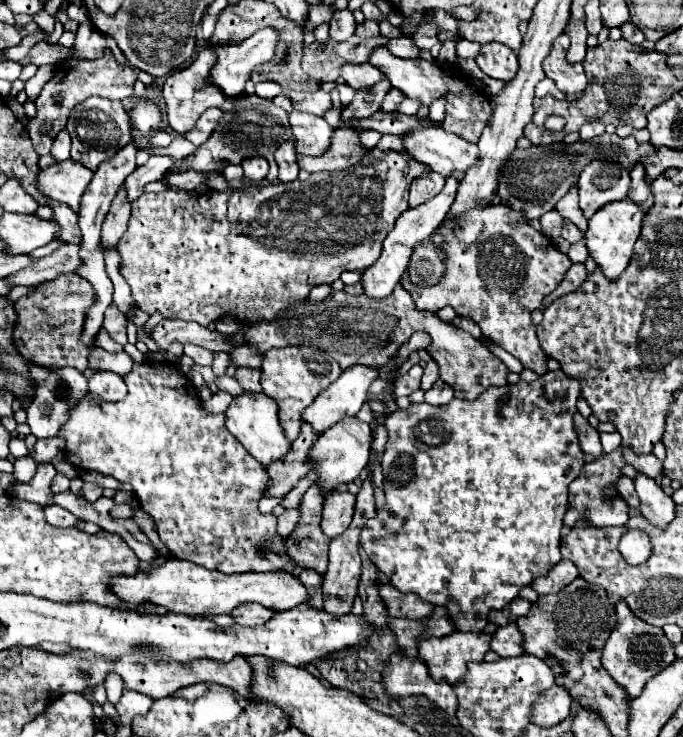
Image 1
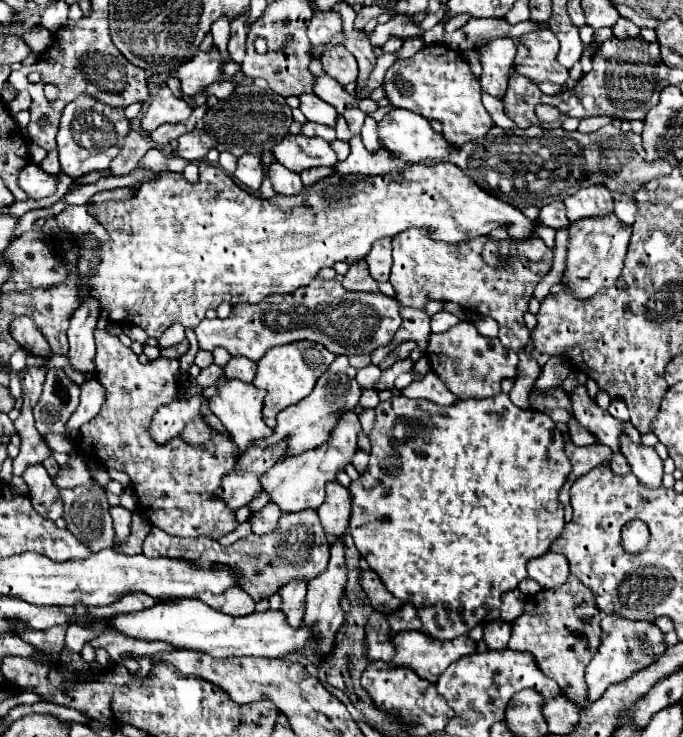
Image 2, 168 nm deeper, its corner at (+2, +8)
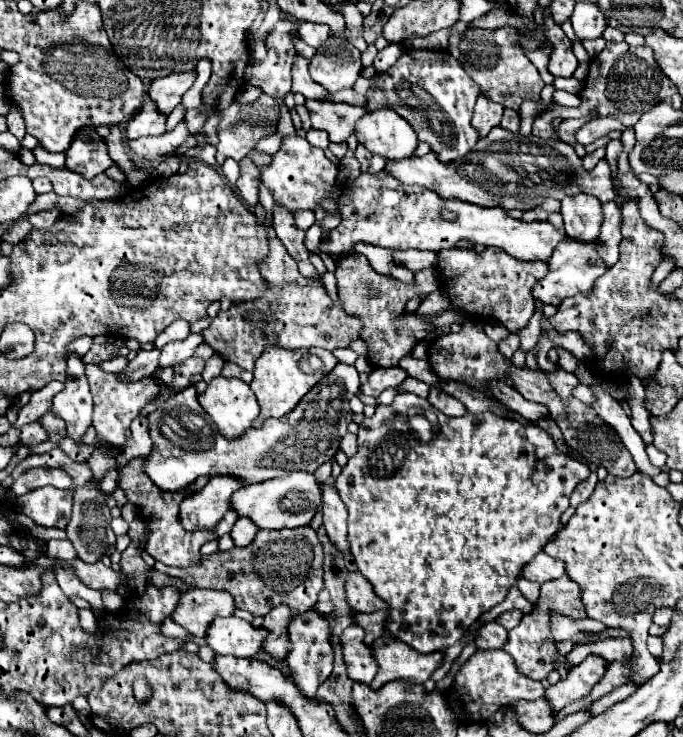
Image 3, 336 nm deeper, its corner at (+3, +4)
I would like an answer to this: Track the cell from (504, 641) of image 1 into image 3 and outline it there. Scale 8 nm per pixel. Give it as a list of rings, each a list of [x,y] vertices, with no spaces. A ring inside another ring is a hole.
[[[489,622],[489,624],[481,626],[475,636],[475,644],[479,650],[503,648],[505,642],[507,642],[507,630],[501,628],[501,624],[497,624],[497,622]]]

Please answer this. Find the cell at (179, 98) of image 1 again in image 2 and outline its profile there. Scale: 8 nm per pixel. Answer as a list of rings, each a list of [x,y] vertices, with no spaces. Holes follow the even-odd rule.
[[[160,88],[156,92],[154,100],[150,102],[146,114],[142,116],[140,124],[142,124],[144,132],[152,132],[160,124],[182,122],[190,114],[192,114],[192,108],[182,98],[176,98],[168,88]]]

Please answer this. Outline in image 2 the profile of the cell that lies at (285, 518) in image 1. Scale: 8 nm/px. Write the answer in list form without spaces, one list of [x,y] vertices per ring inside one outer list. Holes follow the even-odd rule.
[[[266,504],[262,510],[258,512],[252,512],[248,522],[250,522],[250,528],[254,534],[262,536],[262,534],[268,534],[276,524],[278,524],[278,518],[280,518],[280,508],[276,504]]]

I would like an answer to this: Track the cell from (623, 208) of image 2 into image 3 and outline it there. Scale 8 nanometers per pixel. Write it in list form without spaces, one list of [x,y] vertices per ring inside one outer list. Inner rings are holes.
[[[605,202],[603,204],[605,220],[601,226],[601,234],[597,240],[605,244],[605,250],[601,250],[601,258],[605,264],[613,266],[619,260],[619,244],[621,244],[621,206],[617,202]]]

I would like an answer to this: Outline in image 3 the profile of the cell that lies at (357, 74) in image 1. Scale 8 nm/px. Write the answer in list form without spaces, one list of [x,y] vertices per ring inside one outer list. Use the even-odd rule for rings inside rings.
[[[331,36],[309,64],[311,78],[329,92],[353,88],[361,72],[361,52],[347,40]]]

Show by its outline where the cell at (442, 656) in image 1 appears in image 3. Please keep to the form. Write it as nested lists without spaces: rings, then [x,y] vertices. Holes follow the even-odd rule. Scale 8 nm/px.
[[[387,640],[387,642],[373,642],[373,654],[377,656],[379,672],[373,678],[371,686],[381,688],[383,684],[391,680],[413,680],[417,684],[423,684],[425,680],[431,678],[431,674],[443,664],[445,656],[443,652],[429,652],[421,654],[409,648],[401,640]]]

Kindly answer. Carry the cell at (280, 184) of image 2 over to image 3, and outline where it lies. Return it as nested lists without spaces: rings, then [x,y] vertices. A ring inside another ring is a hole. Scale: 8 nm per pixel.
[[[275,204],[273,208],[273,228],[277,238],[283,242],[287,252],[295,258],[299,272],[309,278],[319,278],[315,268],[309,260],[309,250],[305,248],[305,230],[295,226],[295,214],[289,212],[285,206]]]

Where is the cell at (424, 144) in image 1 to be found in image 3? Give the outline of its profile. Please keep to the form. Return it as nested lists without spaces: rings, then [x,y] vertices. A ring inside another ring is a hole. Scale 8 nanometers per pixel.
[[[391,108],[365,114],[357,122],[357,140],[387,160],[411,158],[417,150],[417,134],[411,124]]]

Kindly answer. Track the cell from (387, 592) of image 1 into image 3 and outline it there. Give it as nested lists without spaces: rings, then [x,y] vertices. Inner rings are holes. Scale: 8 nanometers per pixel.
[[[349,572],[345,590],[347,590],[349,606],[355,612],[377,612],[377,610],[385,610],[387,612],[389,610],[389,604],[385,604],[385,600],[381,600],[373,592],[369,580],[365,576],[361,576],[359,572]]]

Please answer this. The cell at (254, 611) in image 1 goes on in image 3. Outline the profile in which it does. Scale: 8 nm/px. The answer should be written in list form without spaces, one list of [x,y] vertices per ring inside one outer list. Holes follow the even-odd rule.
[[[193,588],[193,592],[181,592],[181,600],[171,618],[191,634],[201,636],[209,620],[215,616],[233,616],[235,610],[237,606],[229,592]]]

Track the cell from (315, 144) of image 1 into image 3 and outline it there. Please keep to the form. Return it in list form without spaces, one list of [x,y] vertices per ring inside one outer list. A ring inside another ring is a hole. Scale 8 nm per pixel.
[[[311,128],[305,138],[307,138],[313,146],[317,146],[317,148],[323,148],[323,150],[325,150],[325,148],[329,146],[329,136],[327,136],[325,130],[315,130],[315,128]]]

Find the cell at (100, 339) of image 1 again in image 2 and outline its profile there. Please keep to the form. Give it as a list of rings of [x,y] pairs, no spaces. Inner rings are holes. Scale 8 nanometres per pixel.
[[[96,329],[94,340],[96,345],[95,356],[95,376],[106,388],[106,399],[103,403],[100,414],[92,418],[80,428],[79,448],[88,460],[96,460],[106,468],[116,468],[122,470],[130,476],[130,482],[134,484],[136,492],[142,490],[142,510],[144,516],[152,522],[152,526],[164,530],[170,536],[178,538],[198,538],[198,536],[208,536],[218,540],[222,534],[228,534],[236,530],[238,522],[234,518],[234,512],[224,506],[224,502],[214,498],[214,490],[220,486],[220,480],[224,474],[234,470],[238,462],[238,454],[234,452],[234,442],[226,438],[220,432],[214,432],[214,438],[204,446],[204,448],[190,448],[184,444],[180,438],[172,438],[164,446],[158,446],[150,434],[148,434],[148,422],[152,420],[154,412],[158,406],[172,402],[177,392],[177,382],[174,378],[176,374],[176,364],[170,364],[170,360],[159,357],[154,362],[140,364],[138,356],[131,348],[124,346],[118,337],[110,335],[106,329]]]

